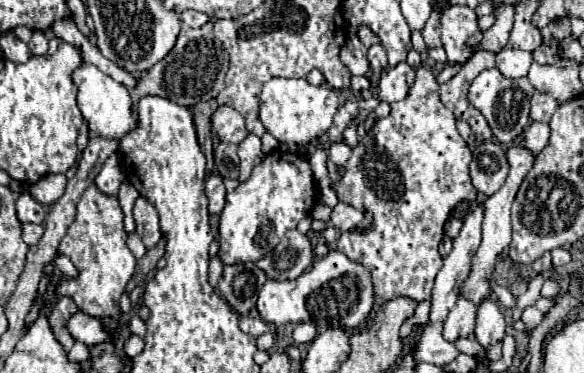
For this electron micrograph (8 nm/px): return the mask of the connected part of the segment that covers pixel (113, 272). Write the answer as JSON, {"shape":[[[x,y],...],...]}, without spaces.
{"shape":[[[90,185],[82,193],[76,205],[74,223],[68,227],[58,247],[58,253],[68,255],[80,275],[72,281],[62,279],[62,283],[56,287],[56,295],[72,295],[80,311],[100,317],[108,329],[116,329],[118,325],[118,299],[136,269],[136,257],[128,249],[126,239],[128,235],[124,231],[124,213],[118,199],[112,195],[104,195],[96,185]]]}

